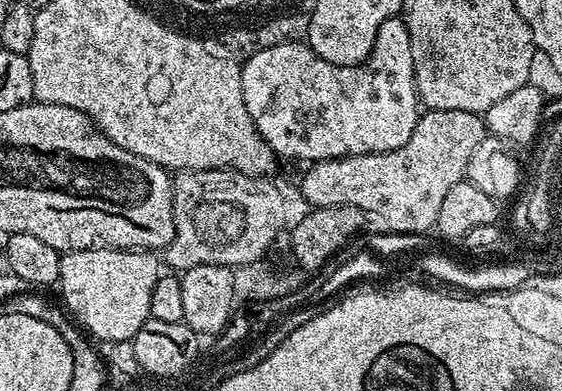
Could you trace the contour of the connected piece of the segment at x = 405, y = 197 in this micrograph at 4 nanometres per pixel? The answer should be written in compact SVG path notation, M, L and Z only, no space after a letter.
M460 109L451 111L431 111L419 114L416 129L412 129L412 137L400 145L395 151L373 151L371 155L346 155L342 159L323 159L309 164L310 167L302 175L302 195L310 202L311 208L339 207L340 205L356 205L367 216L379 215L391 232L426 233L438 222L440 204L452 185L466 179L468 161L472 161L472 153L476 145L486 139L488 132L485 118L479 113L468 113Z

